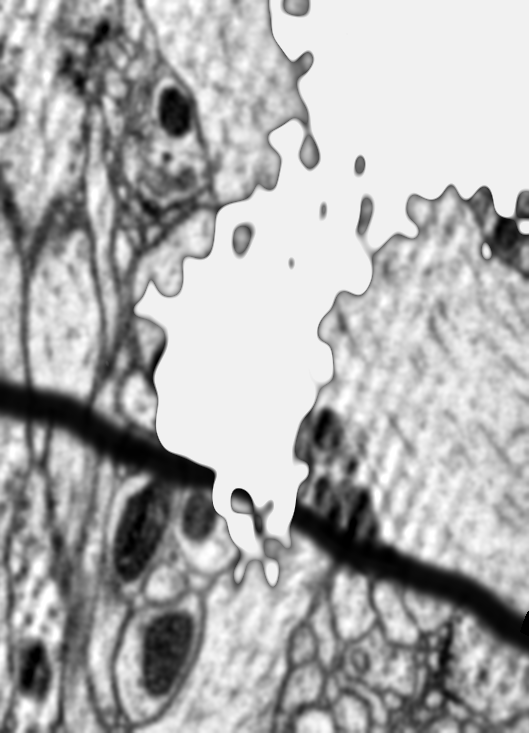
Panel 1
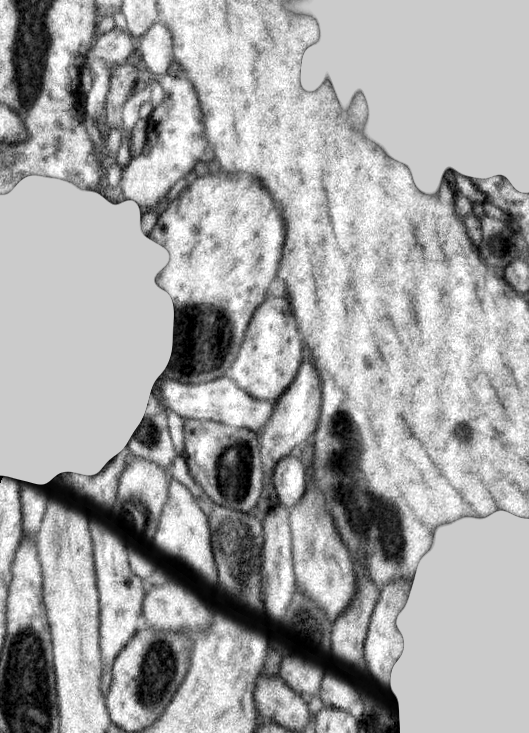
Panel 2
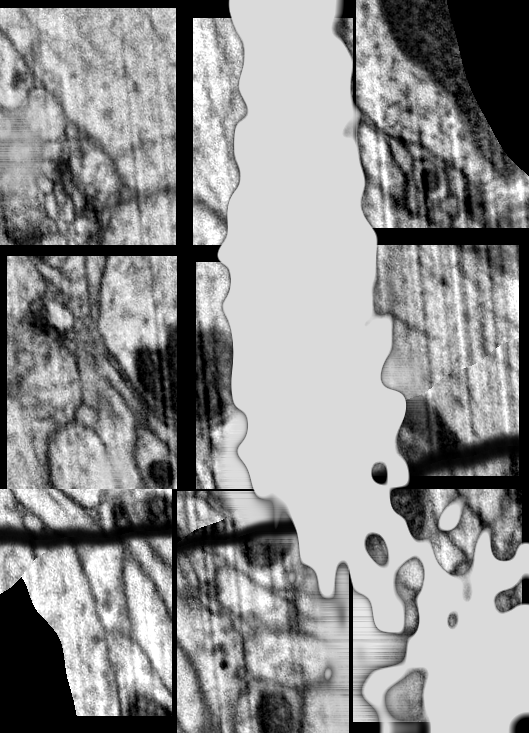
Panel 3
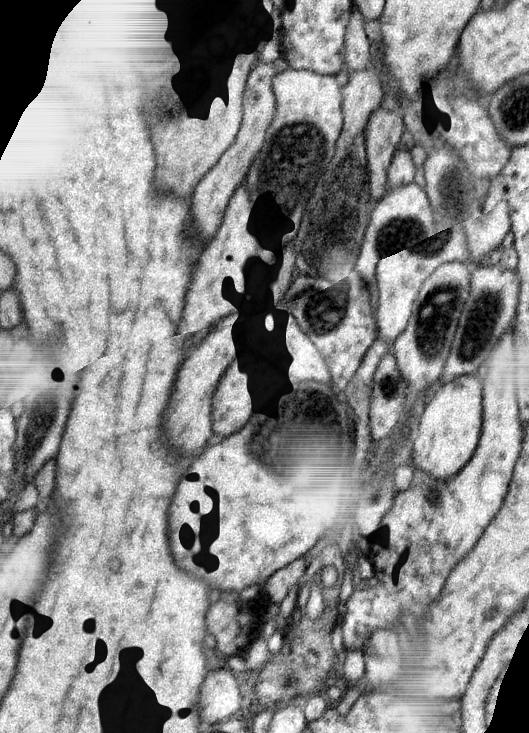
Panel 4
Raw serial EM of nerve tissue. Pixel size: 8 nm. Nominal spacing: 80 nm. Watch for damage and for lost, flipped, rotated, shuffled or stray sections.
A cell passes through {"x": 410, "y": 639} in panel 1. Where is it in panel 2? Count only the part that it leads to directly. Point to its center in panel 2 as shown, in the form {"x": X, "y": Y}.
{"x": 349, "y": 637}

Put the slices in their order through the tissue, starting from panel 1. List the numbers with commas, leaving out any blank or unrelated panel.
1, 2, 3, 4

